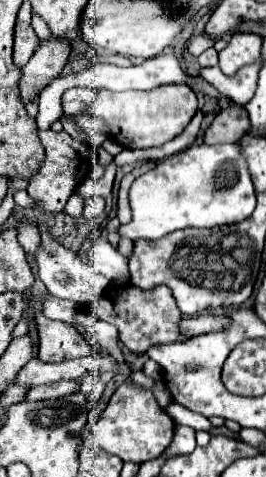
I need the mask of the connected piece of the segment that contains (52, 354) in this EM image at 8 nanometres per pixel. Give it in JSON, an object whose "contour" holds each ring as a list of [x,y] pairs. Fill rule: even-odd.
{"contour":[[[34,311],[34,323],[38,331],[38,359],[40,361],[60,363],[66,359],[92,355],[92,347],[74,325],[46,319],[40,311]]]}

